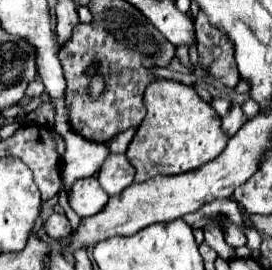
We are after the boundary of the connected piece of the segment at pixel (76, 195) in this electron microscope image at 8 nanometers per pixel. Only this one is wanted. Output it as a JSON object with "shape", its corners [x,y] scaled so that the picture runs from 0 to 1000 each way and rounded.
{"shape":[[[349,652],[283,667],[261,689],[261,711],[246,719],[246,748],[254,763],[290,793],[290,800],[342,800],[357,793],[386,748],[401,741],[401,726],[386,719],[386,704],[364,689]]]}

